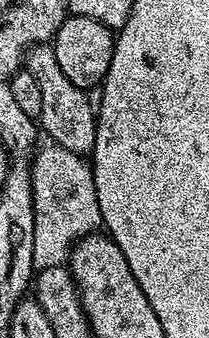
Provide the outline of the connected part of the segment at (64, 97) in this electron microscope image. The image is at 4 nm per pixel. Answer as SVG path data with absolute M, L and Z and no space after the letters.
M49 43L36 44L27 51L24 57L24 70L36 78L36 83L40 85L40 102L42 103L42 114L40 117L40 128L43 133L51 136L50 140L55 145L67 148L79 154L93 153L96 142L96 108L85 91L72 82L68 82L68 77L64 75L64 70L60 70L60 62L56 62L56 54Z

